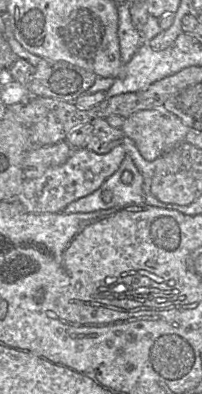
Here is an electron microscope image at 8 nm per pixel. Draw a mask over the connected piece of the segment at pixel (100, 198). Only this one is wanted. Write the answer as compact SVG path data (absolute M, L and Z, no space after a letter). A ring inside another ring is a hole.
M126 154L117 171L106 179L96 191L70 203L63 212L87 213L141 204L145 204L143 177L130 155ZM126 171L133 176L129 184L121 181L122 174Z

